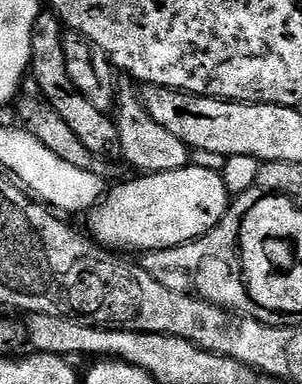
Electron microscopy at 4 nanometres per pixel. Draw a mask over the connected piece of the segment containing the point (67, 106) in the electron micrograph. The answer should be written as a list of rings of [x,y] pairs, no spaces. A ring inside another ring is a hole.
[[[45,23],[35,27],[32,37],[33,79],[40,85],[44,98],[58,110],[60,117],[64,117],[68,129],[72,129],[72,133],[76,133],[76,137],[80,137],[80,141],[88,149],[88,153],[107,161],[117,160],[122,153],[117,122],[107,112],[96,109],[96,105],[92,105],[88,101],[88,97],[84,97],[76,89],[76,85],[72,85],[72,77],[68,77],[66,58],[62,52],[63,36],[54,32],[52,24]]]

